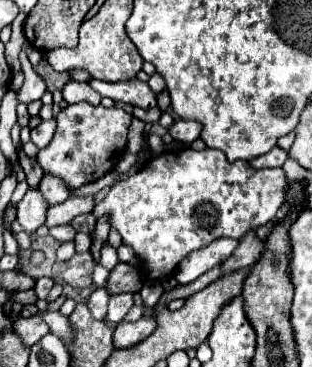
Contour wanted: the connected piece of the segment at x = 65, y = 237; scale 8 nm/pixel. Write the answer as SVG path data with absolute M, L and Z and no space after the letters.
M57 225L57 227L49 227L49 235L55 237L57 241L73 241L75 237L75 229L71 225Z

